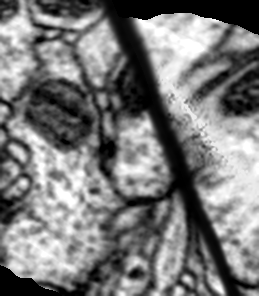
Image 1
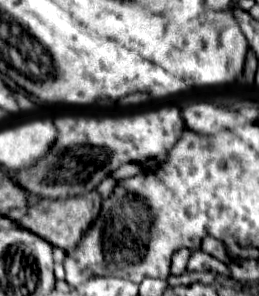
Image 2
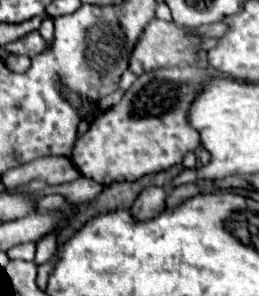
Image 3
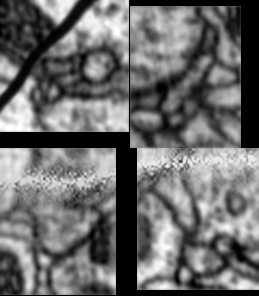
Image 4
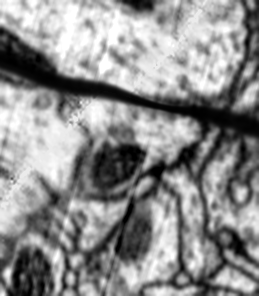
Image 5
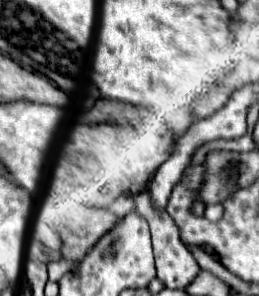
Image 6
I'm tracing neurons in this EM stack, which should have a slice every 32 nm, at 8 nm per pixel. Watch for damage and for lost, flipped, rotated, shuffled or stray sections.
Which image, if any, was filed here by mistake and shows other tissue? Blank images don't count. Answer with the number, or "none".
none

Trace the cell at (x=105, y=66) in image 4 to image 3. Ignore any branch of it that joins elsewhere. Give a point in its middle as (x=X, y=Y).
(x=150, y=203)

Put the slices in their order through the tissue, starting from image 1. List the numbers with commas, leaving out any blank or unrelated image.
1, 2, 3, 4, 5, 6

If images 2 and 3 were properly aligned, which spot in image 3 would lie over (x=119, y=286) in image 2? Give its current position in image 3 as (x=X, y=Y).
(x=99, y=1)

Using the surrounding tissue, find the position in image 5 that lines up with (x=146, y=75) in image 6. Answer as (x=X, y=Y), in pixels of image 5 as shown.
(x=179, y=77)

